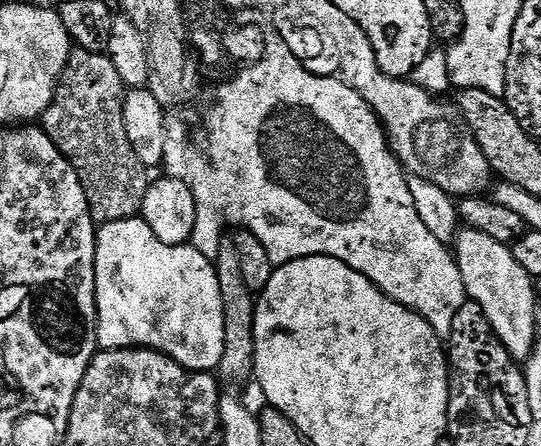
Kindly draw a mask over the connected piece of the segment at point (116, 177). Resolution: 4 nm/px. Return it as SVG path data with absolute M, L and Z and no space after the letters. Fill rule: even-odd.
M76 49L68 58L54 101L42 116L43 131L48 134L50 141L54 141L56 148L68 158L70 165L78 173L78 181L82 181L82 189L90 205L92 220L98 225L137 218L148 192L149 172L138 159L138 154L134 153L134 148L126 135L126 124L123 120L125 96L126 88L122 77L118 77L118 69L114 69L107 54Z

